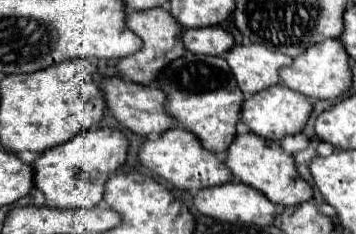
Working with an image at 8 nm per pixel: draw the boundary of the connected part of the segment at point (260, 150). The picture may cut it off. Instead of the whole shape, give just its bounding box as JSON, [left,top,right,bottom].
[225,133,311,205]

